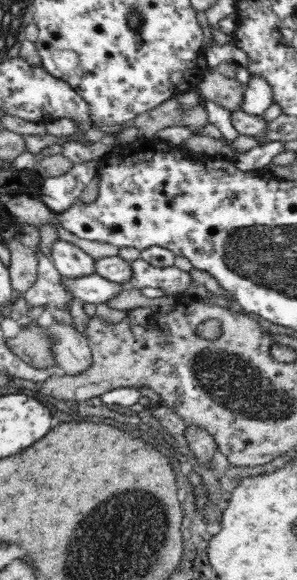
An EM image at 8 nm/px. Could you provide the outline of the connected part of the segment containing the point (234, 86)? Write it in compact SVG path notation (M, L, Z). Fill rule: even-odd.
M209 68L205 72L198 87L200 87L200 93L203 97L227 111L234 112L243 107L245 86L235 78L223 76L213 68Z

